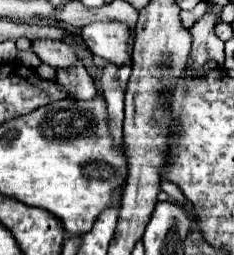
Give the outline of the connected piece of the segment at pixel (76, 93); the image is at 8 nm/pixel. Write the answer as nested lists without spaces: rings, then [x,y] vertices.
[[[76,63],[74,67],[56,71],[58,73],[58,83],[66,89],[70,89],[70,97],[74,99],[94,99],[96,95],[96,85],[94,79],[88,75],[82,63]]]

